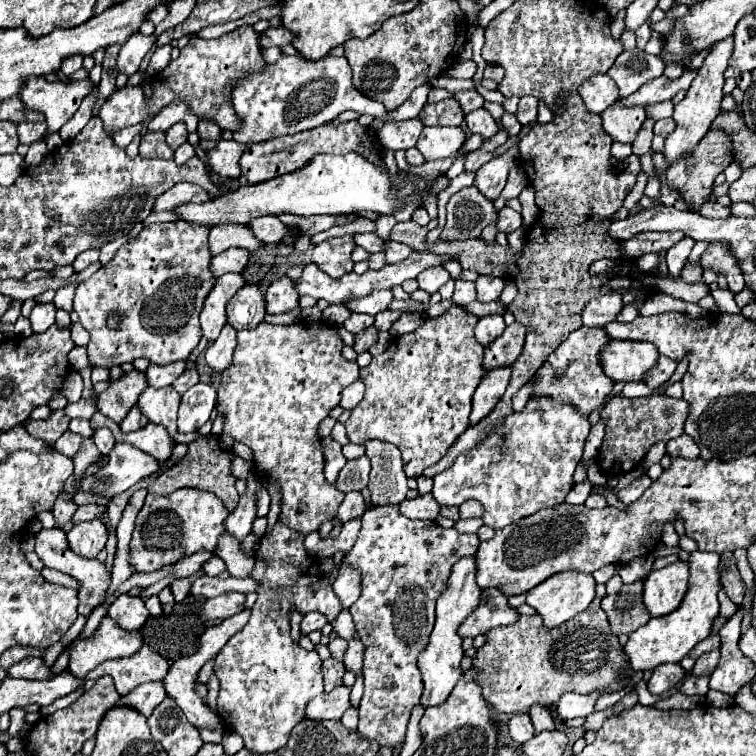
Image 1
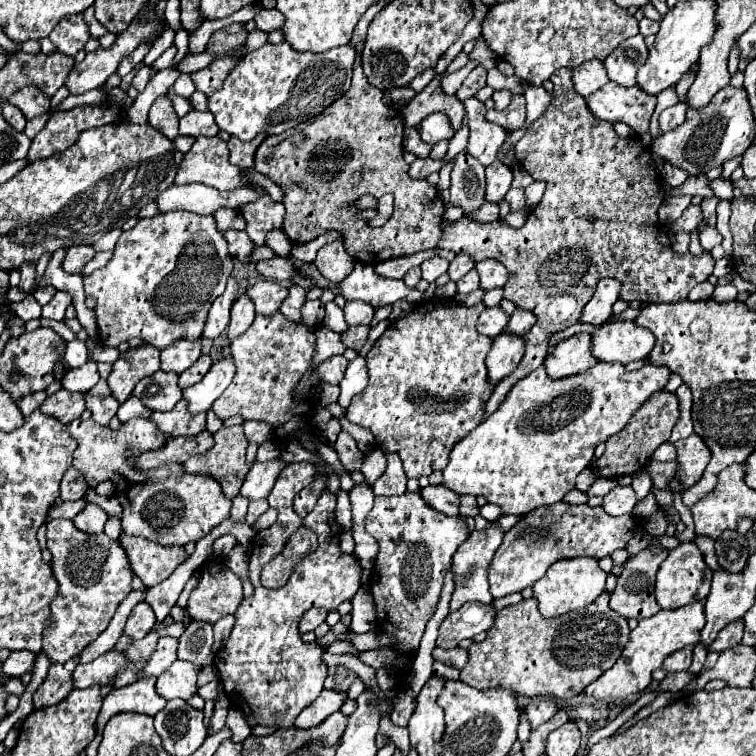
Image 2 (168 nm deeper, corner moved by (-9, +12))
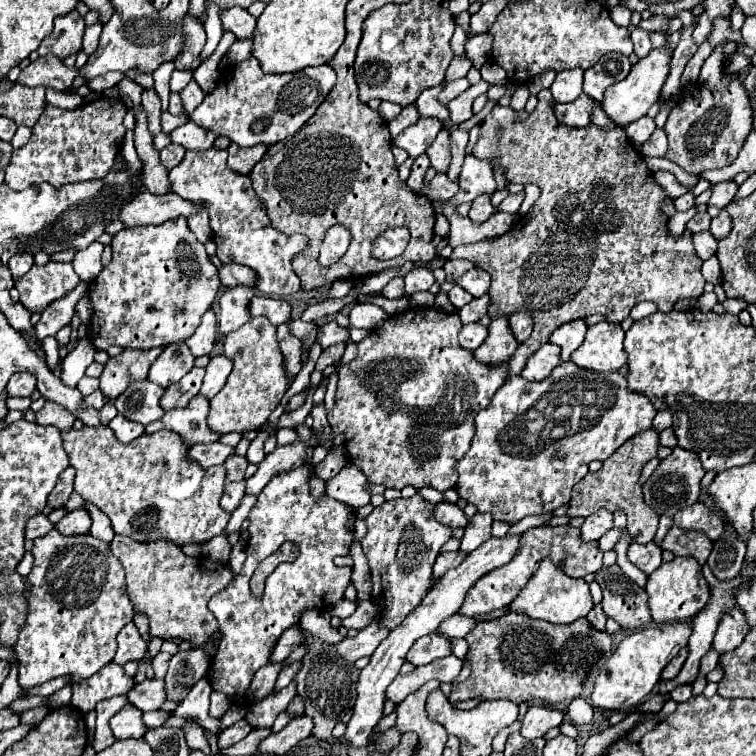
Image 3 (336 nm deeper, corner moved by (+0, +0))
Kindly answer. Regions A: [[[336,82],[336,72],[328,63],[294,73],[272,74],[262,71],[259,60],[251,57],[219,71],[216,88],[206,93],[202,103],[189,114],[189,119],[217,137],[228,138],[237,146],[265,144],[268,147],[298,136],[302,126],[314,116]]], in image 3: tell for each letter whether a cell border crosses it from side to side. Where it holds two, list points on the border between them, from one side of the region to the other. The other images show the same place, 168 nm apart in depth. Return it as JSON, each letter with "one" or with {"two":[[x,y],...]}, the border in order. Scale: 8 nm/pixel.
{"A":"one"}

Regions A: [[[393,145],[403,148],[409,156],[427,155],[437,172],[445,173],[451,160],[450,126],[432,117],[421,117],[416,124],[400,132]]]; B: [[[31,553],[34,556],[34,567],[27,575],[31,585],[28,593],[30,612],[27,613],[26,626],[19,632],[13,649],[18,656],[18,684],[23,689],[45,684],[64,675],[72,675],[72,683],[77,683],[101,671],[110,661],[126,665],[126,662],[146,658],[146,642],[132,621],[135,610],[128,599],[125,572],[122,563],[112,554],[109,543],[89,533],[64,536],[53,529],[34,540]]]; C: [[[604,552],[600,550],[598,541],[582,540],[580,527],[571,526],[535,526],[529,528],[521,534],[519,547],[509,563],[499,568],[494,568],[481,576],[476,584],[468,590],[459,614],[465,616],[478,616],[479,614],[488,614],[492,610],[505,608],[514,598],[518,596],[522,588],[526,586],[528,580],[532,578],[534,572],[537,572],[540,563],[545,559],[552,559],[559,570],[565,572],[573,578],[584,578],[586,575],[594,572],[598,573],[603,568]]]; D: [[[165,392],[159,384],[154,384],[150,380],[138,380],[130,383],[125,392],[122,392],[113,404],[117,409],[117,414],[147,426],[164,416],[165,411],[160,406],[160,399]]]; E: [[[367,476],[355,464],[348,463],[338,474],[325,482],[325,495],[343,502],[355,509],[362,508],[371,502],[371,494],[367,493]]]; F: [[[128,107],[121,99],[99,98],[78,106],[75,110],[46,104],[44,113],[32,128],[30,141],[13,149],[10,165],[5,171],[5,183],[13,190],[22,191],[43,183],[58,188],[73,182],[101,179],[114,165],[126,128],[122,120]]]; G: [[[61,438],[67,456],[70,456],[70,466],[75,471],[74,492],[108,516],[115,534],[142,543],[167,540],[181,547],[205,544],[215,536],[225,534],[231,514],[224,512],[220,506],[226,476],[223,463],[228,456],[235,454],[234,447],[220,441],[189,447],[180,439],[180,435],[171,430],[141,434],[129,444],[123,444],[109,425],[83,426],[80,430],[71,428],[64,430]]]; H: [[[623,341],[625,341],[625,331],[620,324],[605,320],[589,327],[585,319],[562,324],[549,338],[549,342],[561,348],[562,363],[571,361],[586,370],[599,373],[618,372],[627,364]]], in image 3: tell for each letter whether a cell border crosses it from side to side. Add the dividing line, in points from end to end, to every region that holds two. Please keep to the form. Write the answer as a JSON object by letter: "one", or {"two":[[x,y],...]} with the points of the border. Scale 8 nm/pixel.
{"A":{"two":[[445,125],[426,148],[425,153]]},"B":{"two":[[132,622],[130,621],[115,636],[116,648],[113,660]]},"C":"one","D":"one","E":"one","F":"one","G":{"two":[[189,447],[186,455],[203,467],[222,465]]},"H":{"two":[[588,326],[583,340],[570,355],[571,360]]}}

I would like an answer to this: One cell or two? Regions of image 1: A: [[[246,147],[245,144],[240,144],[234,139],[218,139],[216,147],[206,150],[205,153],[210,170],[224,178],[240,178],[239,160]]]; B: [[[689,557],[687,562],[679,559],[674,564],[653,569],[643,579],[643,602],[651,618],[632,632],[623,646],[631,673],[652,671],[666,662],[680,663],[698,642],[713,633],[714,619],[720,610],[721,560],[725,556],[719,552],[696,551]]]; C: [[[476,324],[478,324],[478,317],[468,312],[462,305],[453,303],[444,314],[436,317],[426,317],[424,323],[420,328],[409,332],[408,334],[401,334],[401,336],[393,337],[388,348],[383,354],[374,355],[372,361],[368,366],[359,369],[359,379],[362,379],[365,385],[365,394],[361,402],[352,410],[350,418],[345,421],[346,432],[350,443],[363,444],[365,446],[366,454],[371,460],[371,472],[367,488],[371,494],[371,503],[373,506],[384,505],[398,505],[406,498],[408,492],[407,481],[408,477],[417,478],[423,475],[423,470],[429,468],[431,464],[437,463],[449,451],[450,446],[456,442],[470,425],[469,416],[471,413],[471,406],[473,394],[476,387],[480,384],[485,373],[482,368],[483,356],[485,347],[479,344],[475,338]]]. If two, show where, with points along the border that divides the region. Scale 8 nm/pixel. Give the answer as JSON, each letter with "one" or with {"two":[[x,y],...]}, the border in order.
{"A":"one","B":{"two":[[687,561],[687,589],[679,605],[668,613],[651,617]]},"C":{"two":[[362,443],[366,439],[374,437],[393,443],[400,452],[404,473],[407,477]]}}

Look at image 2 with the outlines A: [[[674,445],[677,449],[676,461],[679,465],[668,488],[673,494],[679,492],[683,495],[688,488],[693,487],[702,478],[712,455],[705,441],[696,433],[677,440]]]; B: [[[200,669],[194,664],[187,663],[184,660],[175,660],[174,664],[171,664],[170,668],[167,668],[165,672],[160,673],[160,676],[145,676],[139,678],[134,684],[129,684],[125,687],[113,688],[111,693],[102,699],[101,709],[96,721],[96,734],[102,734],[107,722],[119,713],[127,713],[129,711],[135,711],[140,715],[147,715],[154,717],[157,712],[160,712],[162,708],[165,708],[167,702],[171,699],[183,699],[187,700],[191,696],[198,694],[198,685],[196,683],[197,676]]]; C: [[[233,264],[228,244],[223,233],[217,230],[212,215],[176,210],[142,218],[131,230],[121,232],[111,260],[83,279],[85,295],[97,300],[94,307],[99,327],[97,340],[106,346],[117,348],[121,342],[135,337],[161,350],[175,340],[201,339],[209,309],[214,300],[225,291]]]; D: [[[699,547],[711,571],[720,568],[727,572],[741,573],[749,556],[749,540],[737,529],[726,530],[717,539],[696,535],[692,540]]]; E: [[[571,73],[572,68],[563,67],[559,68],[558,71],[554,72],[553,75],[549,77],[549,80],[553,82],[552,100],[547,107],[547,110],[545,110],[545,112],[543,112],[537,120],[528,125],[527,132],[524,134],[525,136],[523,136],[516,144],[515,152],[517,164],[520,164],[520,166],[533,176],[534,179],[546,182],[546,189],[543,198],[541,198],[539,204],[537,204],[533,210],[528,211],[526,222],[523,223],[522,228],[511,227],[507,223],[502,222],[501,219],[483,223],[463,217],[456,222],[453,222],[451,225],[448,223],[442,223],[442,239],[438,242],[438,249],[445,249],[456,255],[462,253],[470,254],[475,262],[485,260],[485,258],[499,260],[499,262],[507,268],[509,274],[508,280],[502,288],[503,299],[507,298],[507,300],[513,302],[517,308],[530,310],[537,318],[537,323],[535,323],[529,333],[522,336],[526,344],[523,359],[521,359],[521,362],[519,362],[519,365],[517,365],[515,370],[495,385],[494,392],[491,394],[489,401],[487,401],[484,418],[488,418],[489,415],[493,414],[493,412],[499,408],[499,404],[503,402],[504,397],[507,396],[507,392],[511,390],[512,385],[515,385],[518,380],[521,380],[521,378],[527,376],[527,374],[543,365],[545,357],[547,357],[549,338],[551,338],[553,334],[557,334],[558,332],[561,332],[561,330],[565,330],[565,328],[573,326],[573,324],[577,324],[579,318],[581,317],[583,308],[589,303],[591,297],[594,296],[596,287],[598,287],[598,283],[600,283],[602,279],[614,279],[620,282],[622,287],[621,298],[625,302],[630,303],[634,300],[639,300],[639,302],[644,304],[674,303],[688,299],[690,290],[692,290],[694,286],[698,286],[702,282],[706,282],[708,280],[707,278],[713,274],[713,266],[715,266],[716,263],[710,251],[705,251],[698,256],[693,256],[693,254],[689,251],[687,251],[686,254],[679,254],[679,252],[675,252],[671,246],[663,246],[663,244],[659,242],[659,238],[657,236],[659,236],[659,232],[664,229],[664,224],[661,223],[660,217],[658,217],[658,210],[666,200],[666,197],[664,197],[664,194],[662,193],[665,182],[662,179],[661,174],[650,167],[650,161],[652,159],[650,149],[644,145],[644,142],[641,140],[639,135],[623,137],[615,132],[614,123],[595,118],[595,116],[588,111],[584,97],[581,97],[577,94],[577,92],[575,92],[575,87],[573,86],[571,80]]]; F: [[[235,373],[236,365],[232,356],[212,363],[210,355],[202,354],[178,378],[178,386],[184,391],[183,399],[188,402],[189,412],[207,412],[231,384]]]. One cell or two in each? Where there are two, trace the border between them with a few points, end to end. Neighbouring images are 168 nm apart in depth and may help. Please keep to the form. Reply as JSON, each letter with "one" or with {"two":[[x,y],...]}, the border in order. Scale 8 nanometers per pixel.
{"A":"one","B":{"two":[[156,677],[154,689],[168,700]]},"C":"one","D":{"two":[[714,539],[713,549],[720,567]]},"E":"one","F":{"two":[[212,363],[208,371],[198,382],[183,390]]}}

